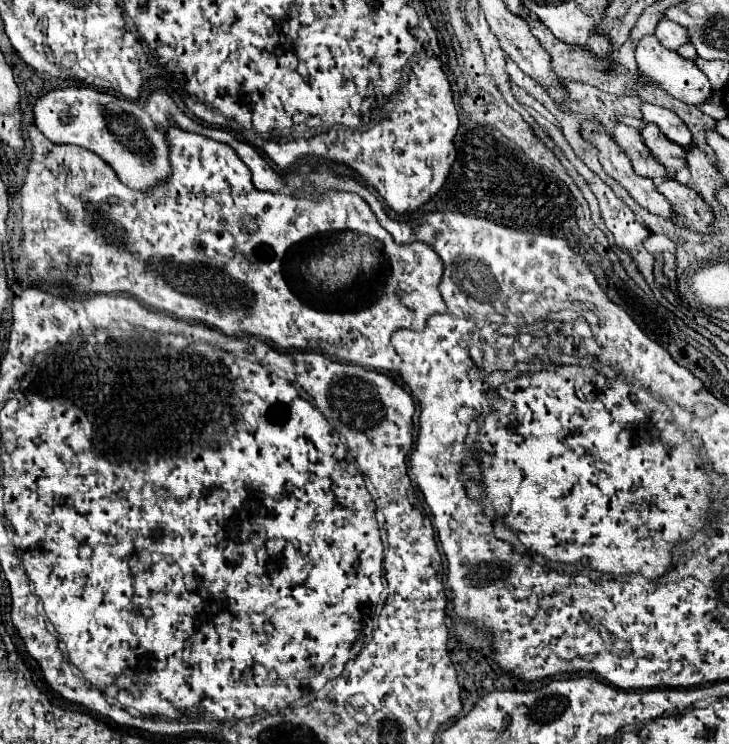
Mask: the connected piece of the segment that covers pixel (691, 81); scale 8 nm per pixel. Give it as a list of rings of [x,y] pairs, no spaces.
[[[645,36],[639,40],[637,48],[637,66],[639,66],[639,76],[643,76],[647,82],[651,82],[653,86],[661,88],[663,92],[667,92],[671,98],[677,98],[685,104],[701,104],[711,96],[711,84],[707,80],[707,76],[691,62],[681,58],[675,50],[667,50],[663,48],[655,36]]]

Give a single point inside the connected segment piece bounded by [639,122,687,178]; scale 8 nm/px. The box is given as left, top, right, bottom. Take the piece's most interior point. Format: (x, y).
(672, 156)

